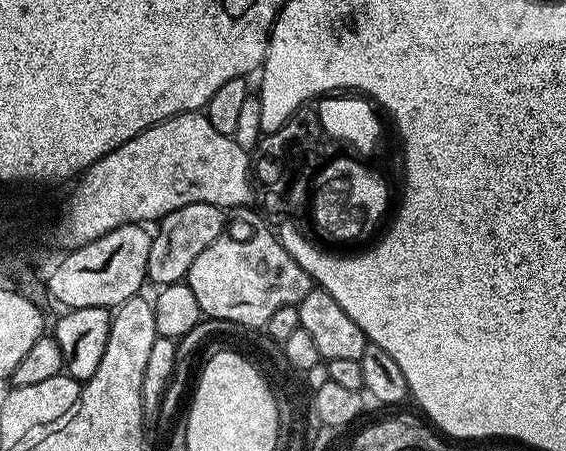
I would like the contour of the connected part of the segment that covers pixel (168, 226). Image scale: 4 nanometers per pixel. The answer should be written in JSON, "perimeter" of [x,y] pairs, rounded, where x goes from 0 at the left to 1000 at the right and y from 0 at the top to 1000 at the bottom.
{"perimeter":[[[343,450],[327,455],[306,472],[288,479],[279,488],[276,510],[267,525],[267,550],[263,552],[263,588],[260,590],[260,614],[276,639],[295,636],[300,627],[325,625],[348,570],[383,534],[383,525],[398,508],[396,461],[367,450]]]}

